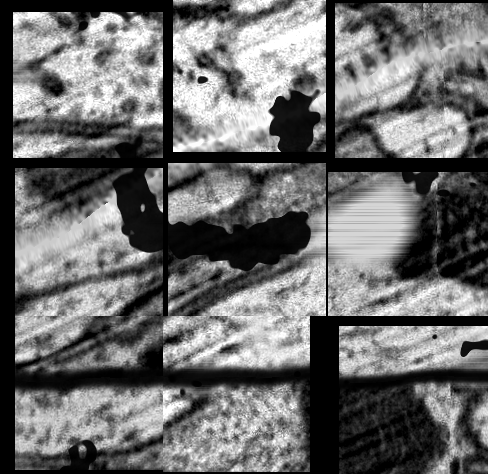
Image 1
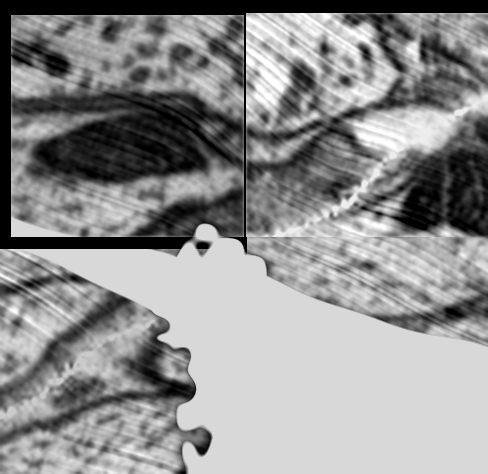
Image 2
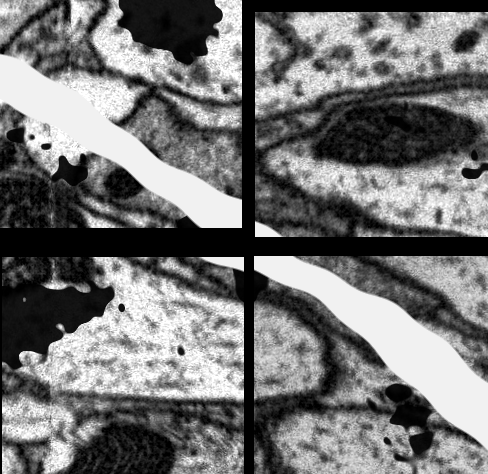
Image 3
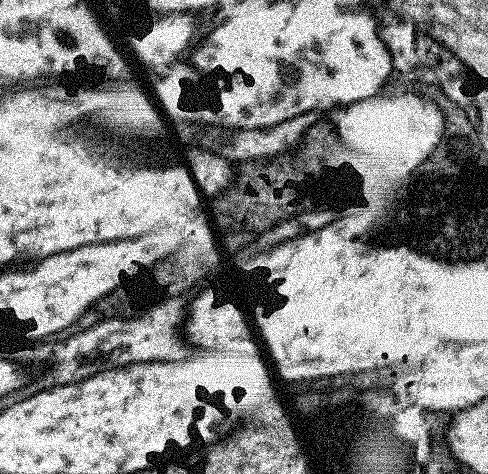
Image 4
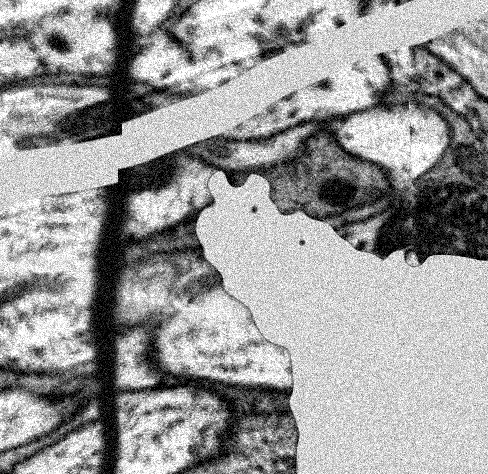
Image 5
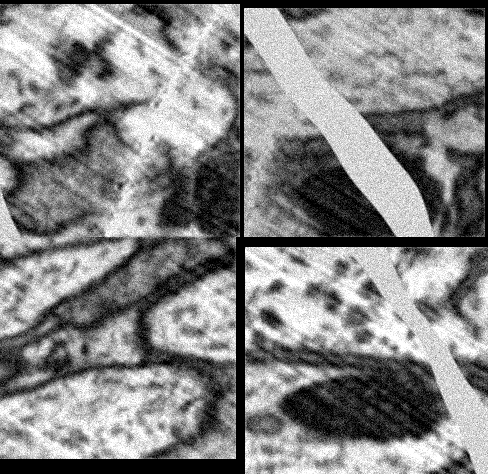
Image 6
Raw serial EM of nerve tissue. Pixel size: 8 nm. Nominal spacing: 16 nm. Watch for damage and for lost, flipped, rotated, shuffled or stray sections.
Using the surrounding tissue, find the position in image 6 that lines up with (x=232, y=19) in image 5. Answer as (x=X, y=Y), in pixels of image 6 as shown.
(x=32, y=43)

